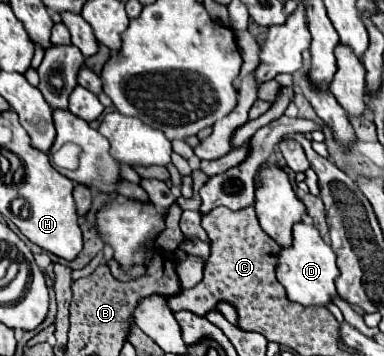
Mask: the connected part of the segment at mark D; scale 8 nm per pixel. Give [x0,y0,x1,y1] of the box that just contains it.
[276,223,340,307]

